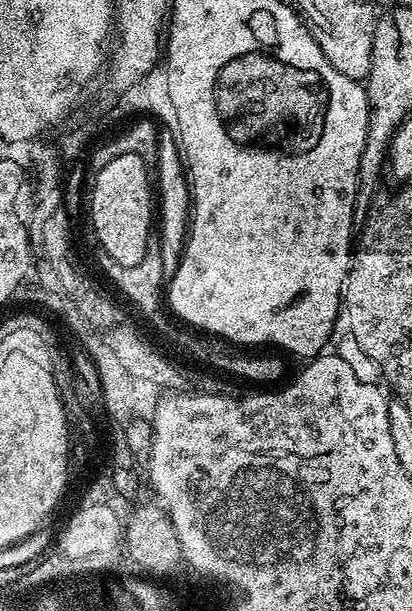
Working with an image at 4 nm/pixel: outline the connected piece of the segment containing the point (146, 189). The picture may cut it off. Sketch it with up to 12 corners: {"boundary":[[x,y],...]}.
{"boundary":[[120,155],[93,174],[100,249],[135,266],[156,217],[152,173]]}

